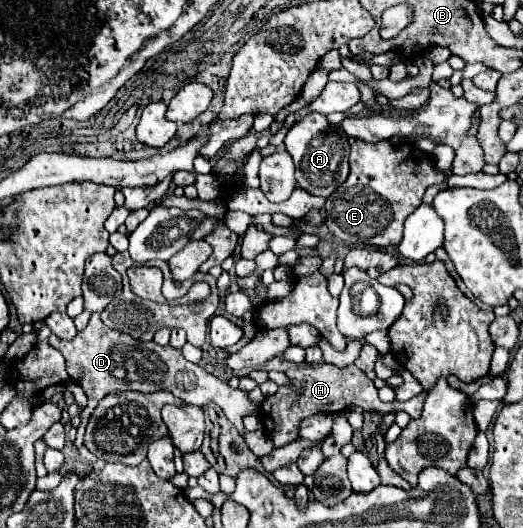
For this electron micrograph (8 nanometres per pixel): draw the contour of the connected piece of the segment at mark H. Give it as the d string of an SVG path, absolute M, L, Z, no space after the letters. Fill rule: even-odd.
M319 363L319 367L303 367L303 369L291 369L287 371L291 385L281 385L275 395L267 397L261 403L261 419L263 427L269 433L273 445L283 447L299 437L299 423L305 417L311 417L315 413L339 413L347 407L361 407L367 413L381 413L383 401L377 397L377 387L373 381L355 365L349 365L347 369L339 369L329 363Z

